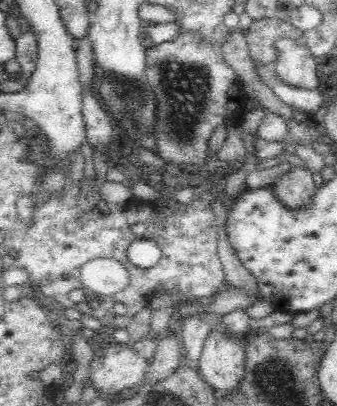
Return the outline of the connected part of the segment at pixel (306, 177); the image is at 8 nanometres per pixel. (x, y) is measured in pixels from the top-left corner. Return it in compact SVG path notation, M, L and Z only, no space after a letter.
M293 165L289 173L278 178L273 189L277 198L287 205L288 209L303 207L316 190L312 172L301 165Z

